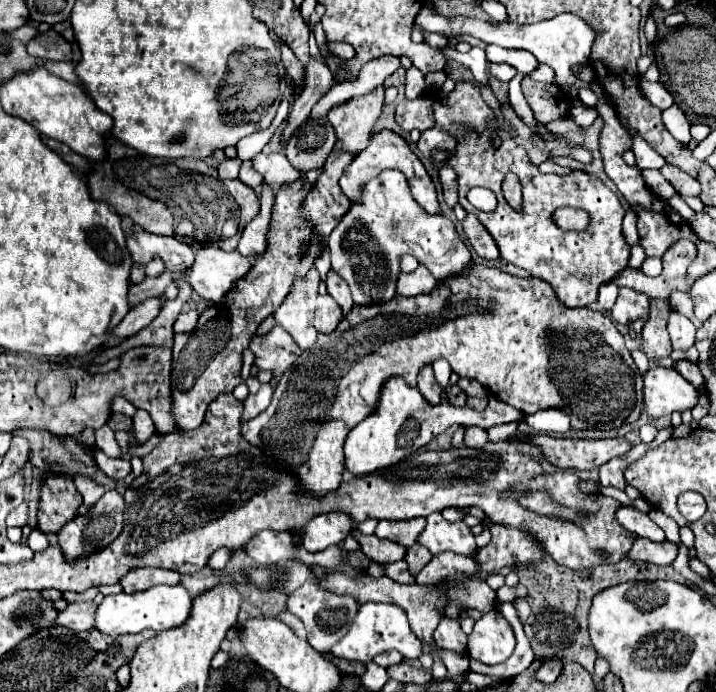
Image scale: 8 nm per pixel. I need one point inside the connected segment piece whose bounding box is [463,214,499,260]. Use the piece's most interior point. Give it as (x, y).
(481, 241)

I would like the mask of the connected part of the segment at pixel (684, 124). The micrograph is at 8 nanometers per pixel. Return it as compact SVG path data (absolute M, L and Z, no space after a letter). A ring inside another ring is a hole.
M671 106L663 112L663 124L675 140L679 140L679 142L689 142L691 140L691 134L689 134L691 124L689 124L689 120L685 118L685 114L679 106Z

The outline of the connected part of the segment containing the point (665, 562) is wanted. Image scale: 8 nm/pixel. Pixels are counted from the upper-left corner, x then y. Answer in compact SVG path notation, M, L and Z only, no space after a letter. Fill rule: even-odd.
M635 538L633 548L629 552L631 560L641 560L647 564L657 564L657 566L669 566L678 554L678 546L669 540L663 540L659 544L647 540L647 538Z

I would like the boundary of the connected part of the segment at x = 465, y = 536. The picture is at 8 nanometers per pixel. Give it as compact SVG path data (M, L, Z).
M439 512L427 516L427 526L417 542L427 546L433 554L451 550L463 556L473 556L477 550L471 528L463 522L447 522Z

